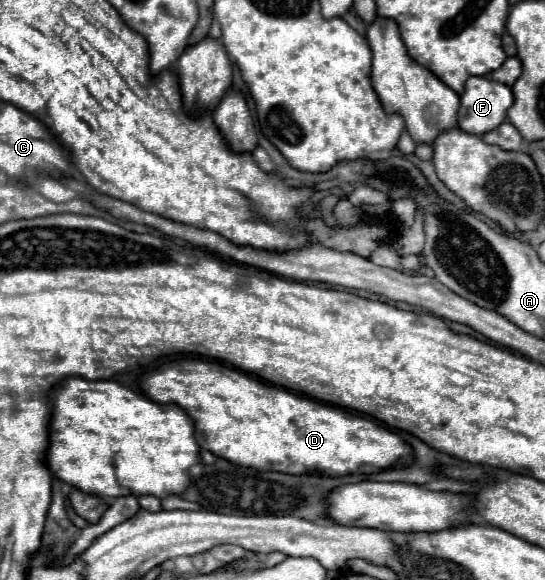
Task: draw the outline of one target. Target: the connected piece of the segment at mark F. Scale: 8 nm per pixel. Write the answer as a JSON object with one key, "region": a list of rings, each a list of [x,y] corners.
{"region":[[[470,77],[466,81],[466,91],[460,97],[458,125],[466,133],[484,135],[506,119],[506,111],[512,103],[514,93],[508,85],[486,77]]]}

